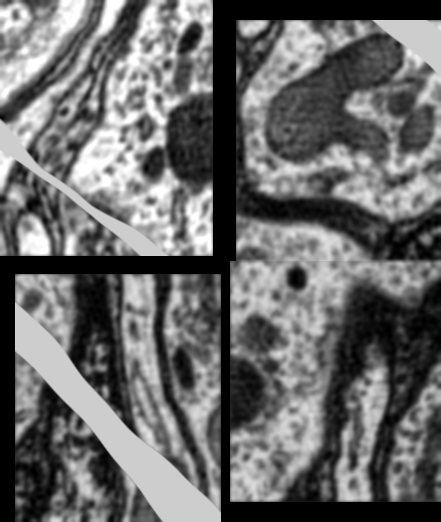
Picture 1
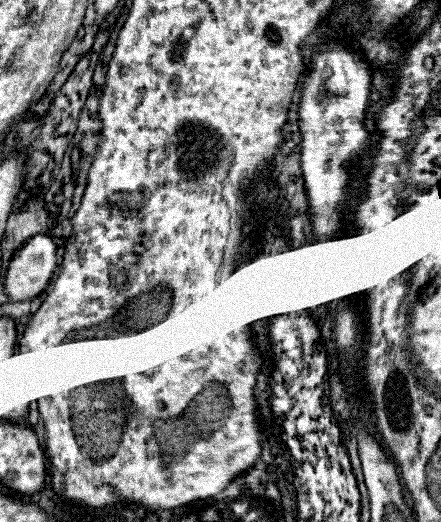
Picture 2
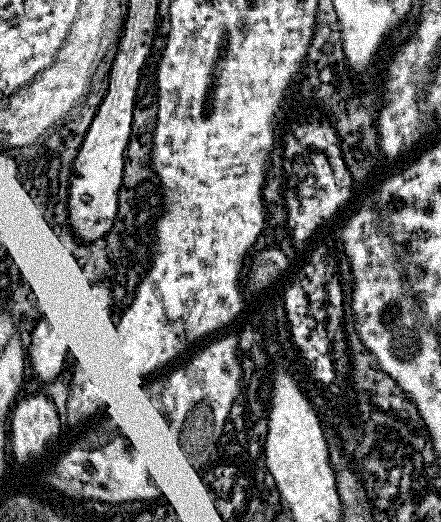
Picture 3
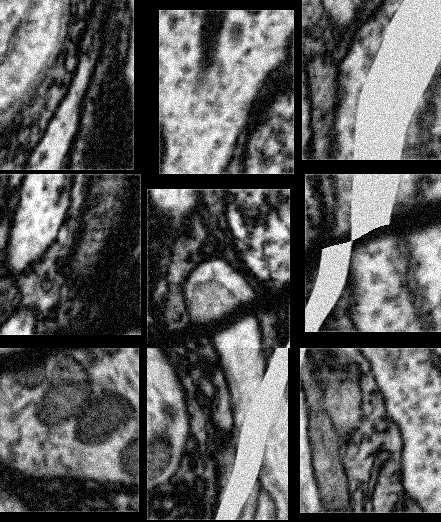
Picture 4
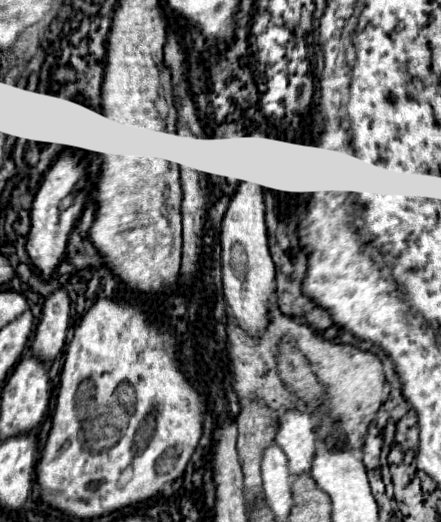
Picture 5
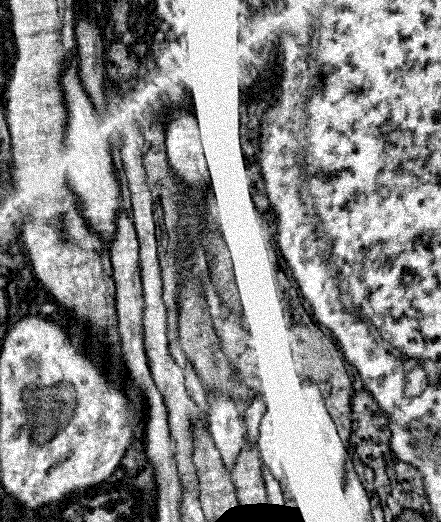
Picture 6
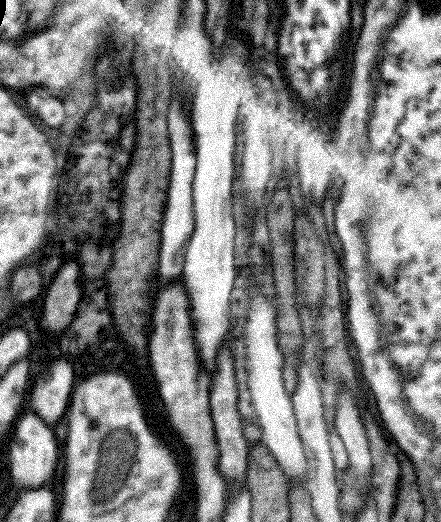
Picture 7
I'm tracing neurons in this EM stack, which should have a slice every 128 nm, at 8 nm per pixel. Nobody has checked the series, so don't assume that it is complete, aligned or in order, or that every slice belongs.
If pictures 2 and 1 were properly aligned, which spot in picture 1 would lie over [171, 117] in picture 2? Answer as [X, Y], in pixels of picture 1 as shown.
[177, 105]

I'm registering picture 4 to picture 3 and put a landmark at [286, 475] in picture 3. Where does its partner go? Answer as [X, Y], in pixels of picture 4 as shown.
[268, 494]

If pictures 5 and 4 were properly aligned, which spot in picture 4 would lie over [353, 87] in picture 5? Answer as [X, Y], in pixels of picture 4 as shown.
[408, 192]

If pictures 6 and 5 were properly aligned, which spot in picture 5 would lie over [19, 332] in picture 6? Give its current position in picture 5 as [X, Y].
[85, 343]

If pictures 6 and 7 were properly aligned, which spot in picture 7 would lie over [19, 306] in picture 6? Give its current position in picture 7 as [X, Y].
[103, 335]

